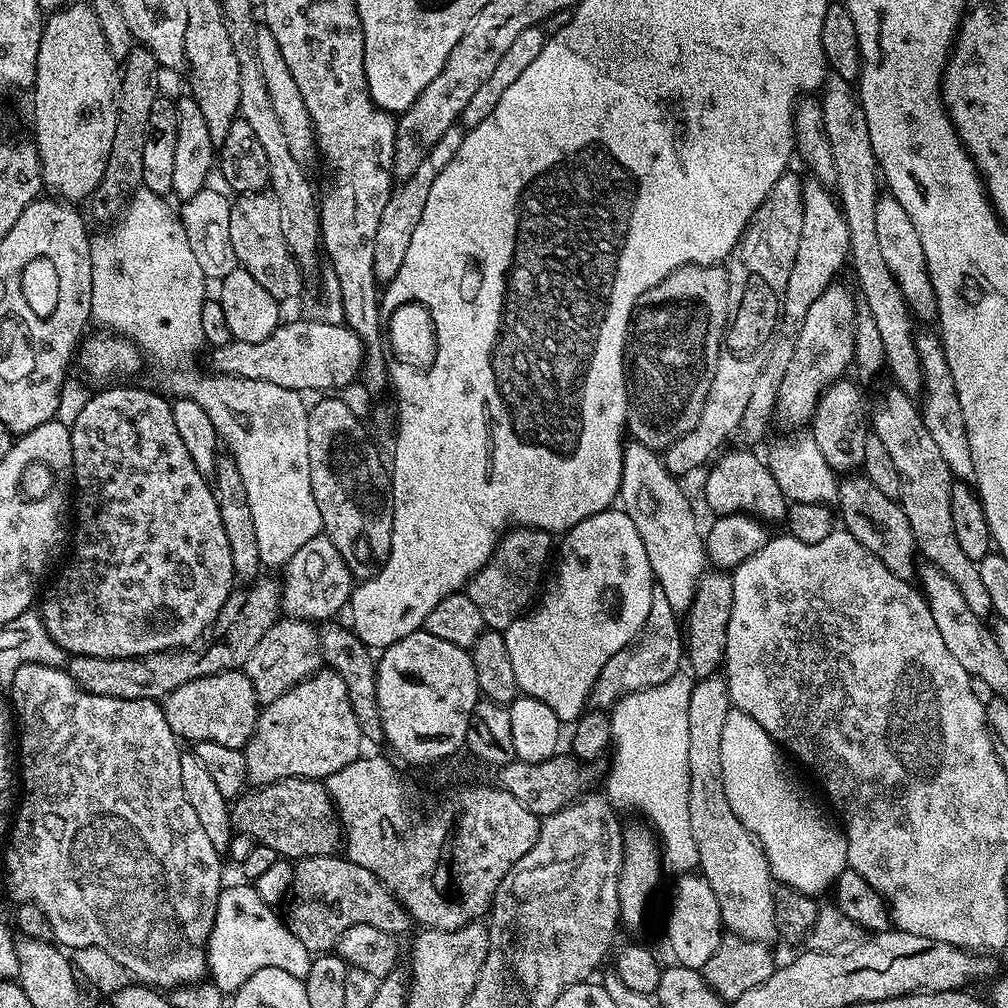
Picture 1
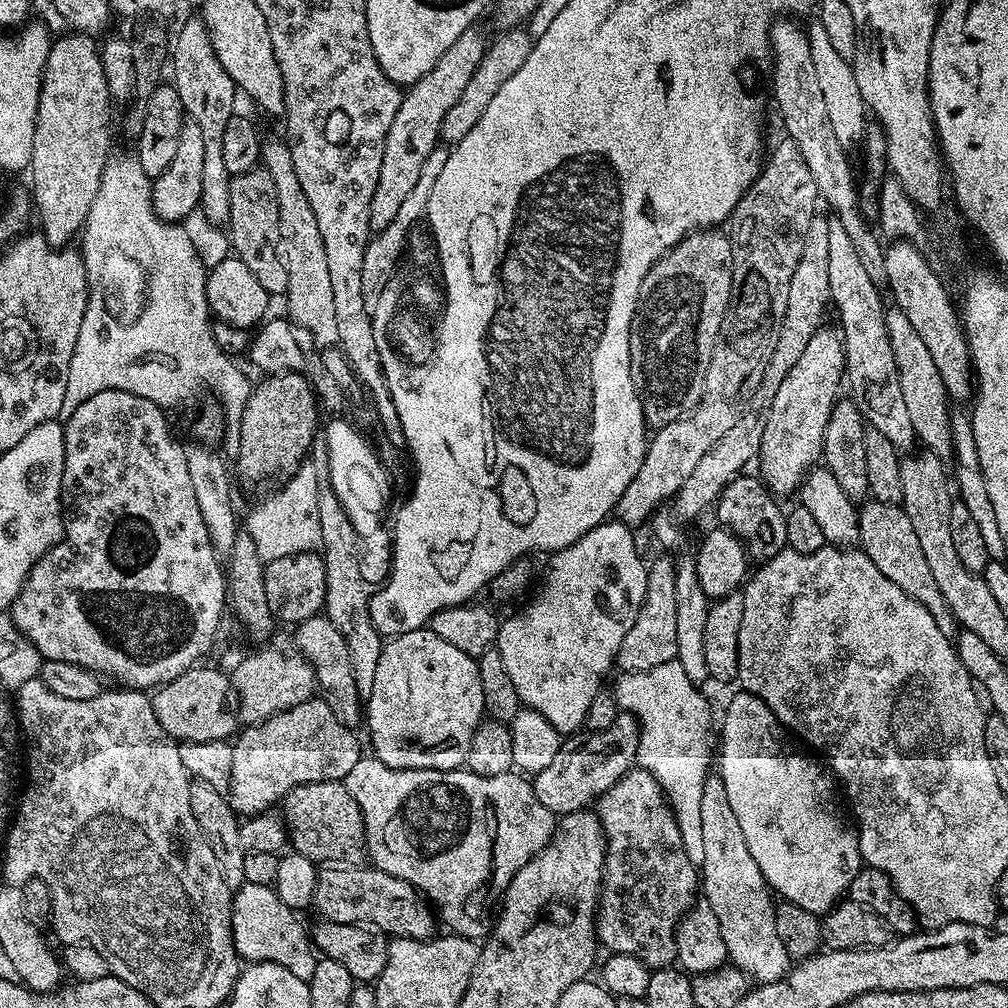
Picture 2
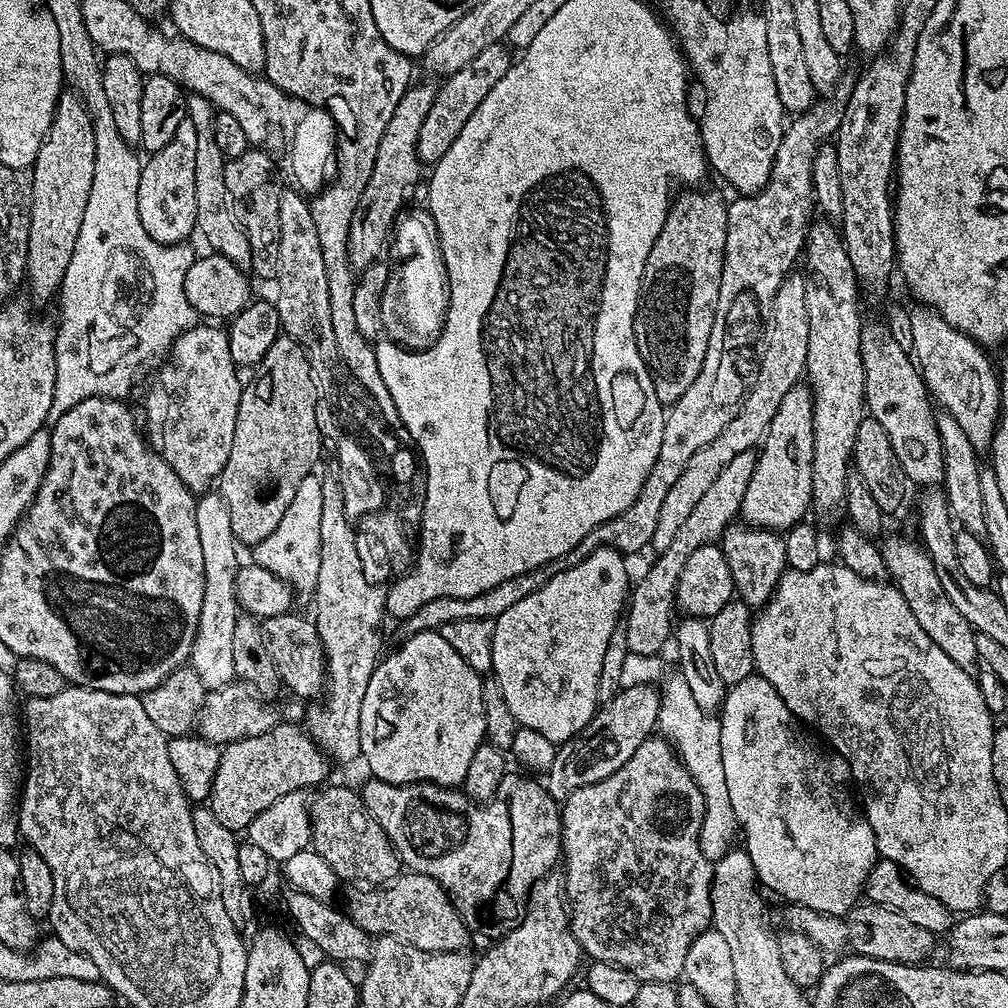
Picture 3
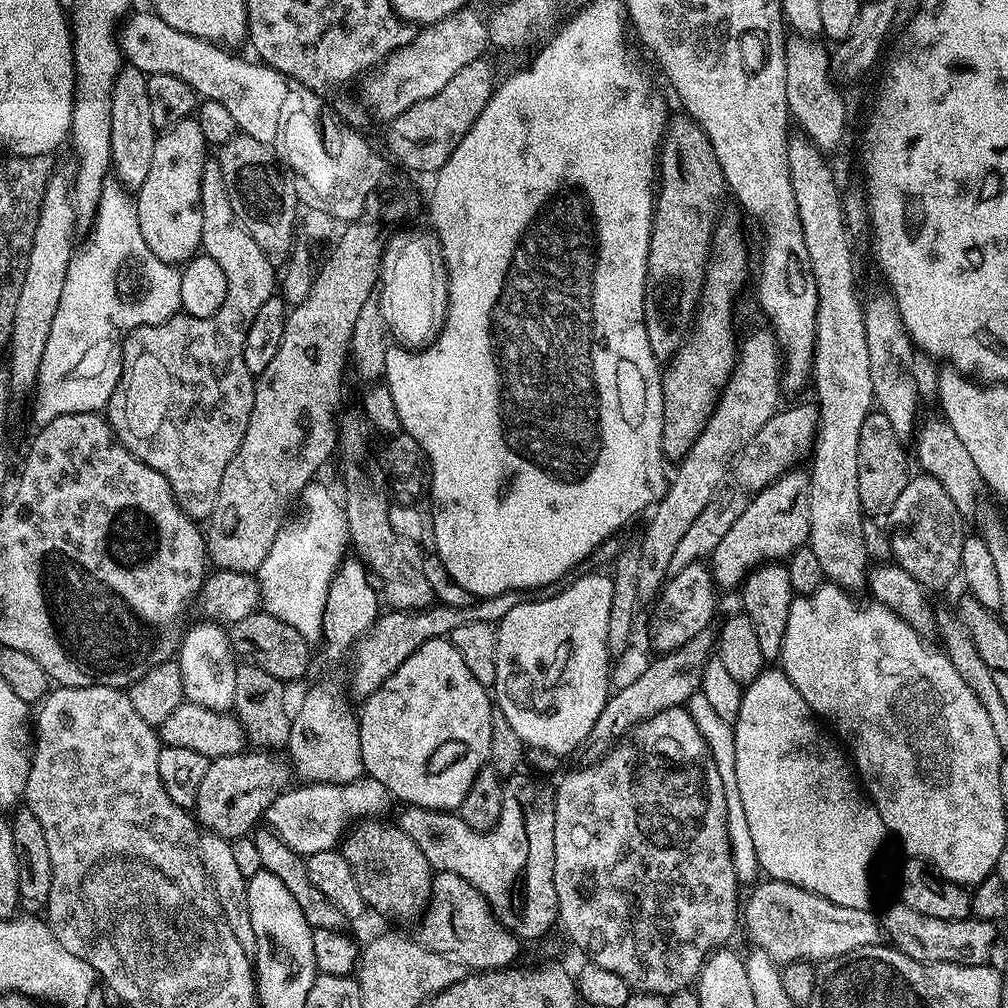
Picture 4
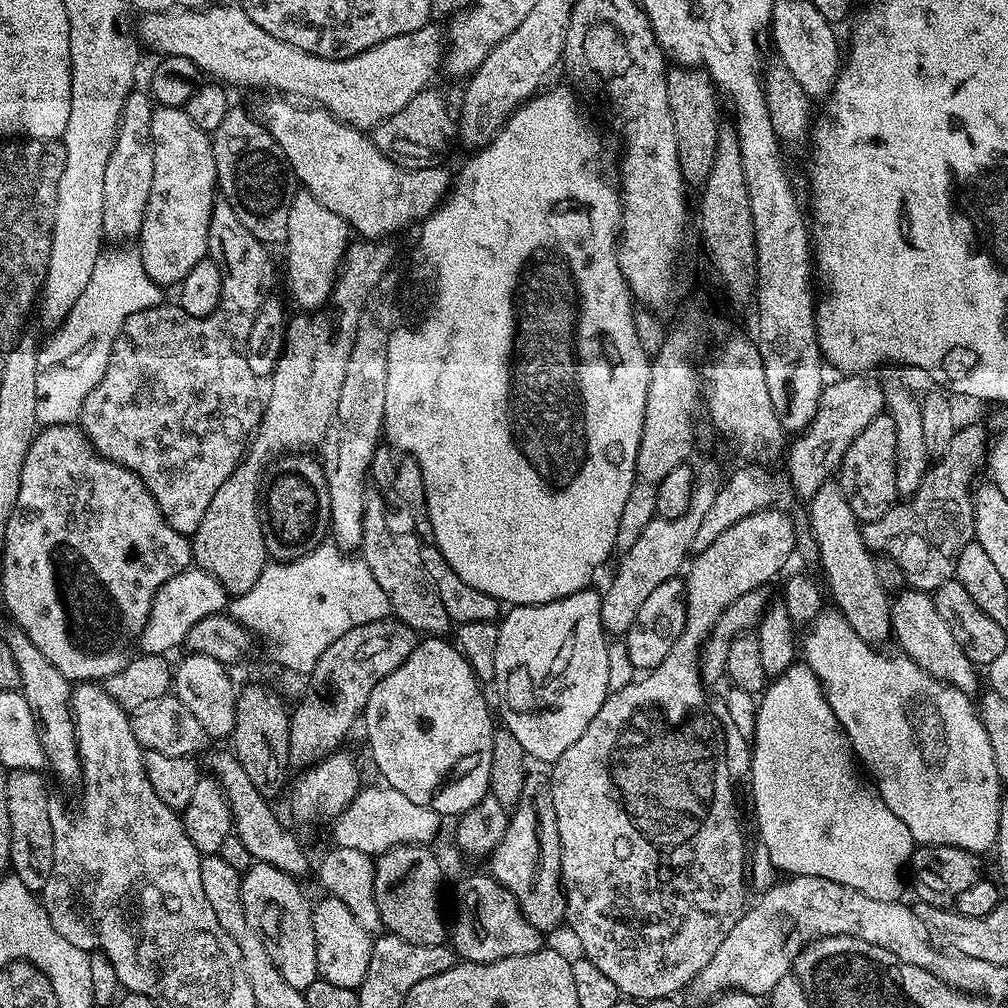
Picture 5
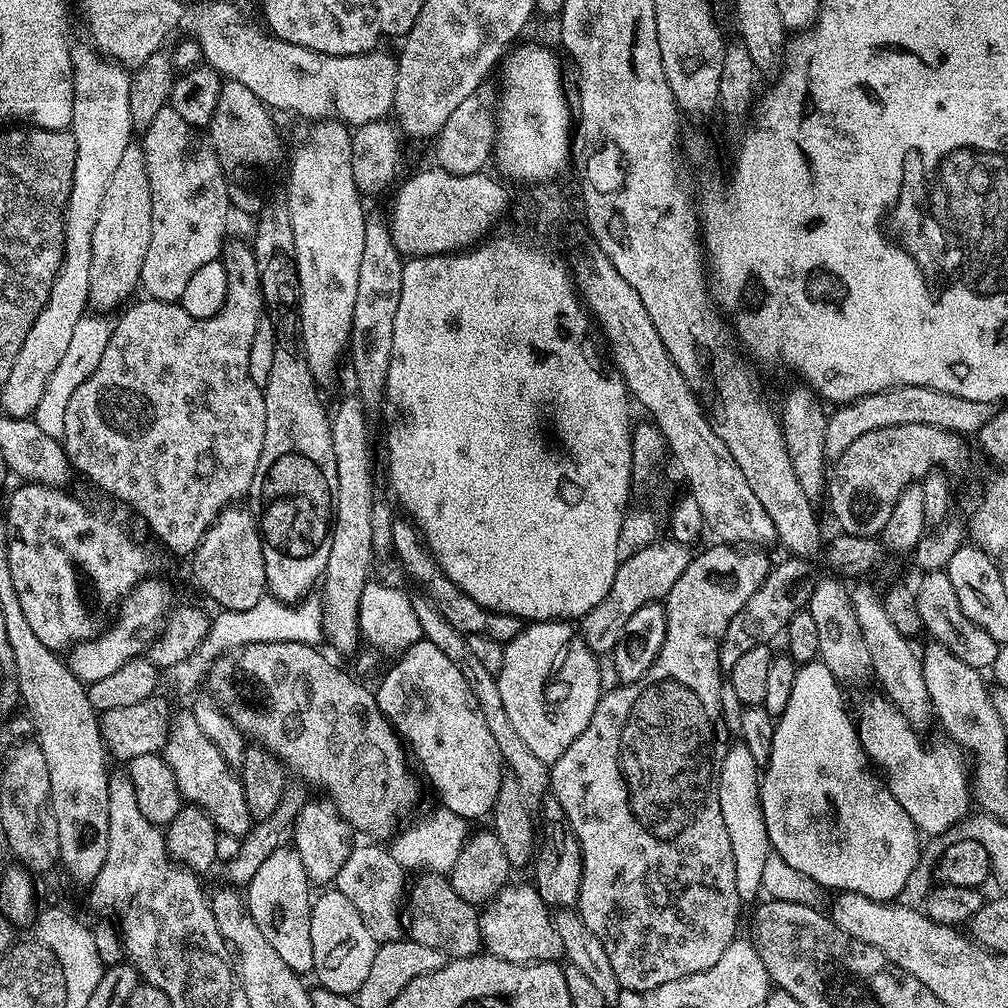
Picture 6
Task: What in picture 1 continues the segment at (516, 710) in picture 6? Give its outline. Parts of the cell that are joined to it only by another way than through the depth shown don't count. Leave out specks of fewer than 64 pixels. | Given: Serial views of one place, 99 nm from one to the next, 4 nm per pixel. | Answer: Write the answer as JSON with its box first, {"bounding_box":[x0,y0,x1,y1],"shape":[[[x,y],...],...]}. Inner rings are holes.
{"bounding_box":[503,510,654,722],"shape":[[[623,510],[594,514],[568,529],[561,540],[564,541],[558,544],[560,561],[556,564],[556,573],[552,577],[549,575],[543,585],[545,596],[539,597],[540,605],[538,600],[535,607],[510,622],[503,633],[506,650],[510,650],[510,666],[514,666],[514,678],[518,678],[521,693],[538,698],[538,702],[546,702],[560,721],[575,722],[589,703],[594,682],[598,674],[602,674],[602,666],[606,666],[606,662],[610,662],[610,658],[614,658],[614,654],[642,630],[646,614],[650,614],[654,581],[650,558],[646,558],[646,546],[642,546],[634,522],[630,522]]]}

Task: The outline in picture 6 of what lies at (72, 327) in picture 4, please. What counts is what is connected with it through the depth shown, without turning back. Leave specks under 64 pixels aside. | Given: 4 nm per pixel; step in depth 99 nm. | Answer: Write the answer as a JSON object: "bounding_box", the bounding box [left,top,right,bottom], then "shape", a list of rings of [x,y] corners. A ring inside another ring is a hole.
{"bounding_box":[34,314,113,440],"shape":[[[85,314],[74,326],[74,334],[70,337],[70,346],[66,349],[66,354],[62,354],[62,362],[54,369],[54,374],[50,374],[50,382],[46,382],[46,390],[42,394],[42,402],[38,402],[34,413],[34,419],[38,426],[50,438],[60,440],[64,435],[66,426],[66,406],[70,402],[70,397],[74,395],[74,390],[94,374],[98,362],[102,362],[102,350],[106,350],[106,342],[110,338],[113,325],[108,324],[109,317],[104,314]]]}

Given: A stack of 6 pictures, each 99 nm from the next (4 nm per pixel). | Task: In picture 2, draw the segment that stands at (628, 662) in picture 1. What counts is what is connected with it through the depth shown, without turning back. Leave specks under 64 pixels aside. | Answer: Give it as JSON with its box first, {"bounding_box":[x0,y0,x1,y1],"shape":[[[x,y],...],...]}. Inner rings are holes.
{"bounding_box":[615,554,677,673],"shape":[[[664,554],[661,560],[647,565],[646,598],[638,610],[638,618],[634,626],[630,626],[626,638],[622,638],[622,646],[618,646],[615,667],[621,673],[654,670],[654,666],[662,666],[662,662],[676,659],[677,643],[677,599],[674,586],[676,577],[676,560]]]}

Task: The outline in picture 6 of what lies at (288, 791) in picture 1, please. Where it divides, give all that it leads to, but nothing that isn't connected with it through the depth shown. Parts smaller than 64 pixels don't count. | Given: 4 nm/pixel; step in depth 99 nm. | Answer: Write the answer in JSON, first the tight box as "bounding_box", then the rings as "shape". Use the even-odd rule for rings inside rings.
{"bounding_box":[402,871,482,960],"shape":[[[421,871],[415,878],[417,880],[413,884],[411,881],[407,889],[406,903],[402,908],[402,928],[407,939],[442,950],[449,958],[457,960],[477,955],[482,948],[477,909],[456,893],[447,875]]]}

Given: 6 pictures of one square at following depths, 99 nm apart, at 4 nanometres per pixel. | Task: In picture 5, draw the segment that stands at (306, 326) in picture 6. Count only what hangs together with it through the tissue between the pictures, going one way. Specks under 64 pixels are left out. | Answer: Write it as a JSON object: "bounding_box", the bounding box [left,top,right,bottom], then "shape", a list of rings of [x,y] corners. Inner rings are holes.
{"bounding_box":[288,190,350,310],"shape":[[[306,190],[297,191],[292,197],[288,219],[288,288],[304,310],[320,310],[329,303],[336,277],[342,267],[350,243],[348,223],[334,210],[326,210],[318,198]]]}

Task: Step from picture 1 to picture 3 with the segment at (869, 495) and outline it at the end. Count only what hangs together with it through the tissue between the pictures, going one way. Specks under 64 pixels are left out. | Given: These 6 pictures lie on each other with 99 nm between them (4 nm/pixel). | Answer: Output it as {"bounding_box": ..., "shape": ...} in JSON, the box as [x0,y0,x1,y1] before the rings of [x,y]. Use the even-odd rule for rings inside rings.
{"bounding_box":[880,534,980,672],"shape":[[[896,534],[888,537],[884,542],[881,541],[880,547],[889,579],[906,598],[906,606],[910,606],[914,618],[918,618],[918,626],[926,630],[930,642],[935,642],[957,666],[962,666],[962,670],[972,672],[975,664],[980,660],[976,641],[978,634],[970,626],[970,622],[966,622],[966,618],[958,614],[954,602],[950,602],[942,582],[938,579],[933,560],[917,541],[914,542]]]}

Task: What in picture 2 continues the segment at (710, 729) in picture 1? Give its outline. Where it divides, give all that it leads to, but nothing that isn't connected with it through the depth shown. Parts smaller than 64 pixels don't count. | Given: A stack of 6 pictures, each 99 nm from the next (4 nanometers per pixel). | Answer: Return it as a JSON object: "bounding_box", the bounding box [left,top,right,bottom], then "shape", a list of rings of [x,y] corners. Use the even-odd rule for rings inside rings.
{"bounding_box":[701,774,794,985],"shape":[[[719,774],[707,776],[702,786],[701,830],[702,896],[714,910],[718,926],[722,926],[728,960],[757,985],[781,980],[788,975],[794,961],[786,954],[786,946],[782,946],[782,938],[778,938],[774,926],[774,893],[746,847],[742,826],[738,826],[738,817],[730,810],[730,798],[726,798],[724,779]]]}

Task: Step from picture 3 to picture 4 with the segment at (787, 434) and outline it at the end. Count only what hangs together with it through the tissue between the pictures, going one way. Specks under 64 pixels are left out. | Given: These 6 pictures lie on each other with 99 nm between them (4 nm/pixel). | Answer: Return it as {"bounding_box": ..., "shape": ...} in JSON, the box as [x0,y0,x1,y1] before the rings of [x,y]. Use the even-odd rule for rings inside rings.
{"bounding_box":[710,470,810,589],"shape":[[[789,470],[781,474],[780,479],[776,480],[770,486],[766,486],[751,497],[742,510],[740,517],[722,534],[722,542],[718,542],[716,549],[712,551],[710,557],[710,567],[712,569],[712,578],[717,589],[734,588],[739,589],[743,584],[745,576],[758,568],[761,564],[769,562],[780,562],[788,558],[799,548],[808,544],[808,535],[810,534],[810,506],[808,505],[808,472],[796,472]]]}

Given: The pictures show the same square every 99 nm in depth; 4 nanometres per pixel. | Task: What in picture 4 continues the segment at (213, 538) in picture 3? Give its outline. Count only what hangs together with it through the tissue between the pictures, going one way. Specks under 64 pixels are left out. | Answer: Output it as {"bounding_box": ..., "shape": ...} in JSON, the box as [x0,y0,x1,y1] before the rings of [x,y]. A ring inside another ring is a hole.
{"bounding_box":[178,618,238,712],"shape":[[[211,618],[201,619],[201,624],[196,624],[185,631],[184,637],[180,639],[180,651],[178,663],[182,670],[182,684],[184,686],[184,699],[189,704],[206,706],[215,712],[229,711],[235,705],[234,678],[236,677],[236,665],[238,663],[237,653],[232,650],[232,642],[229,633],[223,623]]]}

